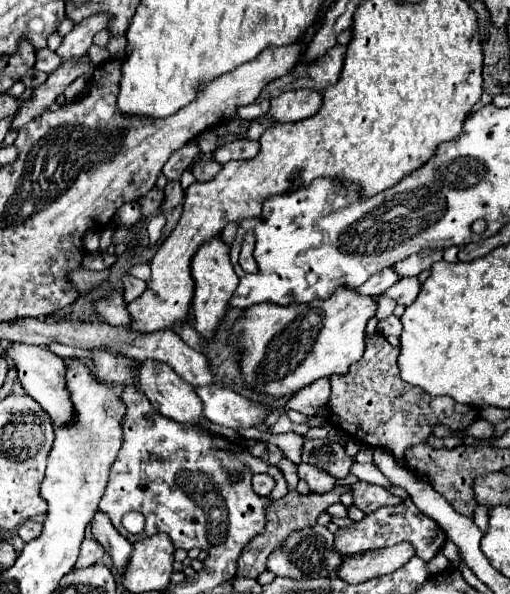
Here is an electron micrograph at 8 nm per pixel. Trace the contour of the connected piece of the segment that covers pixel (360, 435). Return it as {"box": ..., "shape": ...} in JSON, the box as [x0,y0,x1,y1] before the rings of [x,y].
{"box":[329,335,479,459],"shape":[[[375,335],[367,341],[365,355],[349,367],[345,375],[331,377],[331,417],[329,421],[343,429],[351,439],[369,447],[387,449],[395,459],[403,459],[409,447],[425,443],[437,425],[445,425],[451,431],[467,429],[477,417],[479,409],[461,405],[451,397],[433,397],[421,387],[413,387],[399,377],[397,369],[399,349],[391,347],[383,335]]]}

